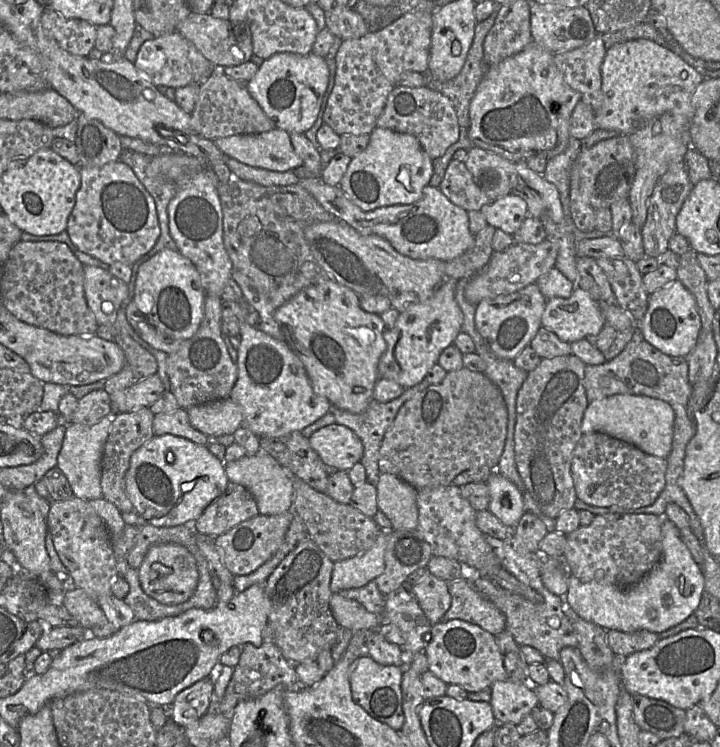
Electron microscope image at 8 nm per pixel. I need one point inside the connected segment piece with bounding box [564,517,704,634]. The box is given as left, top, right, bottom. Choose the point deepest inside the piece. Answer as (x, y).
(671, 591)

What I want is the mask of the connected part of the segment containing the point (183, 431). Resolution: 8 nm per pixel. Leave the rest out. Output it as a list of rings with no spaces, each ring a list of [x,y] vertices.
[[[179,408],[170,413],[155,414],[153,419],[155,436],[172,434],[187,438],[197,444],[207,445],[210,437],[192,426],[187,410]]]

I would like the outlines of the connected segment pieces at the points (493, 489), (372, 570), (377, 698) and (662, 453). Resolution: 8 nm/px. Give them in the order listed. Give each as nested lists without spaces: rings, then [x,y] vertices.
[[[497,470],[487,479],[490,501],[488,510],[503,524],[516,526],[525,512],[521,491]]]
[[[381,529],[371,548],[357,556],[334,562],[330,584],[332,594],[365,586],[381,575],[385,569],[387,541],[388,532]]]
[[[361,655],[350,668],[349,680],[352,699],[371,717],[387,724],[396,731],[400,731],[404,724],[402,678],[402,667],[397,665],[381,665],[368,655]]]
[[[616,394],[588,404],[581,424],[582,434],[602,432],[627,442],[644,453],[667,458],[671,451],[675,413],[661,399],[645,395]]]

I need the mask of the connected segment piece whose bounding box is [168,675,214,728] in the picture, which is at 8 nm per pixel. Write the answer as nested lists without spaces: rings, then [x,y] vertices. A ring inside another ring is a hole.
[[[214,675],[179,692],[169,709],[169,717],[181,728],[201,719],[208,711],[214,691]]]

